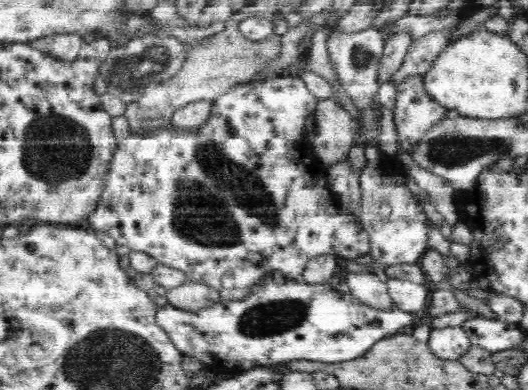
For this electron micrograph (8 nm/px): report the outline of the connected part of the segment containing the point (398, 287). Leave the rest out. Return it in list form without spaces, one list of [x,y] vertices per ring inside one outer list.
[[[389,276],[385,285],[399,310],[419,312],[425,309],[429,299],[426,286],[399,279],[397,276]]]

